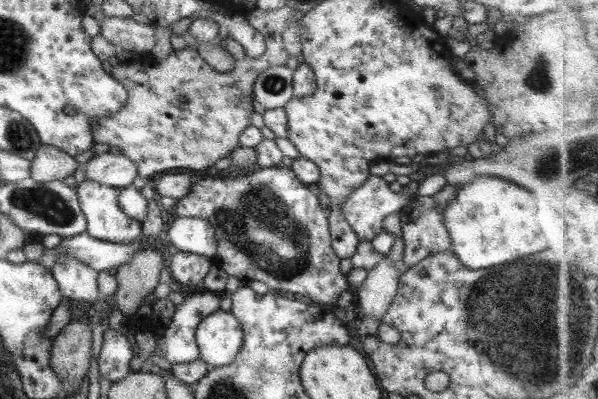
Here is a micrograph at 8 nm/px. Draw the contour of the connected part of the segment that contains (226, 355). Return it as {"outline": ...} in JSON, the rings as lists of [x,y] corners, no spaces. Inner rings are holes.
{"outline":[[[217,309],[201,319],[194,333],[198,358],[209,368],[221,367],[233,361],[241,347],[243,332],[230,311]]]}

